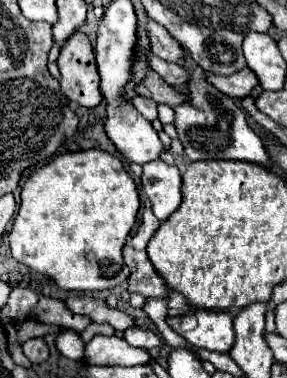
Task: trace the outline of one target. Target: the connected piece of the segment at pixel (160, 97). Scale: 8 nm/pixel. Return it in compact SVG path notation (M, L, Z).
M148 69L146 77L136 85L136 91L138 91L138 95L144 95L156 103L166 103L170 107L174 107L174 105L178 105L178 101L182 101L182 93L178 93L168 83L164 83L152 69Z

